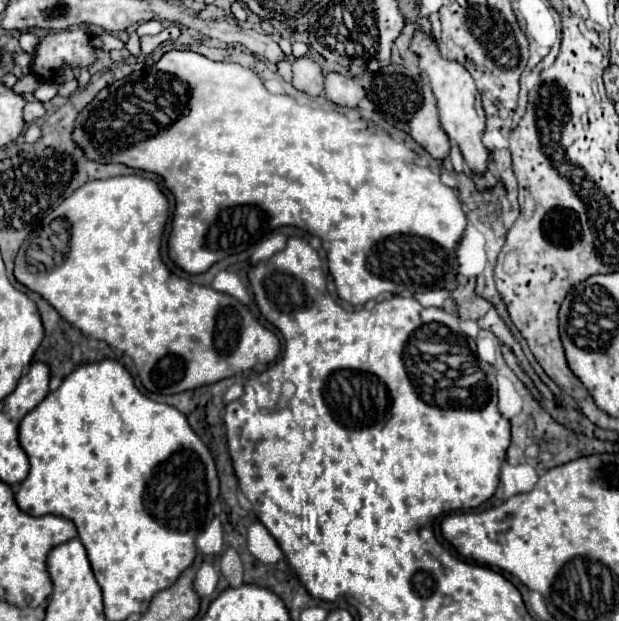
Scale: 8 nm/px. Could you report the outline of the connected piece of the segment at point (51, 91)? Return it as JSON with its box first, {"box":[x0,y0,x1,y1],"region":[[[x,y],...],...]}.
{"box":[33,81,59,103],"region":[[[45,81],[33,95],[35,95],[41,103],[47,103],[47,101],[51,101],[51,99],[57,95],[57,91],[59,91],[59,83],[57,83],[57,81]]]}

